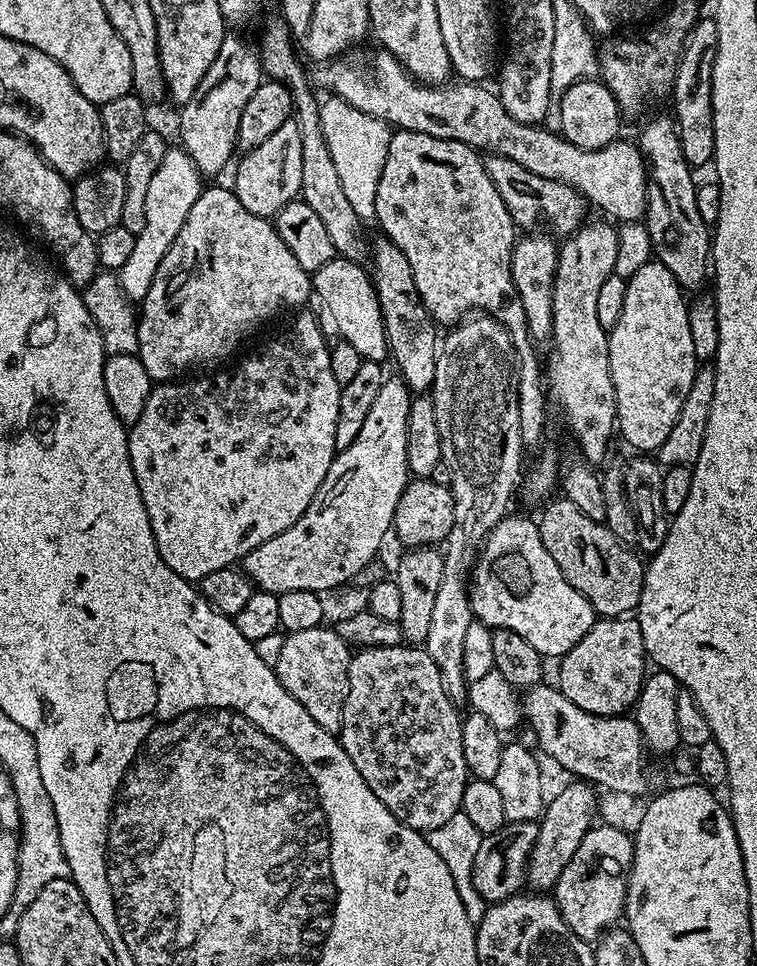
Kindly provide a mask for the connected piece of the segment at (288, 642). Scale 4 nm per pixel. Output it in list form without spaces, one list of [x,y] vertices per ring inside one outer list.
[[[332,626],[298,630],[283,638],[284,645],[274,659],[277,678],[290,694],[294,694],[294,698],[298,698],[298,702],[302,702],[302,706],[306,706],[306,714],[310,714],[322,730],[339,733],[348,693],[348,663],[353,658],[350,645]]]

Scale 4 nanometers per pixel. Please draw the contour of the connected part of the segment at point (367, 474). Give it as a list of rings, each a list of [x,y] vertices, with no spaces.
[[[392,374],[385,379],[382,390],[378,390],[378,398],[374,398],[374,406],[370,406],[370,414],[366,414],[366,422],[362,422],[362,430],[358,430],[358,438],[354,438],[354,442],[350,442],[348,448],[341,448],[337,451],[335,458],[332,460],[330,470],[322,482],[322,486],[318,486],[318,494],[314,494],[310,506],[302,514],[302,518],[298,518],[298,522],[294,522],[294,526],[282,530],[282,534],[270,538],[270,542],[262,542],[262,546],[258,546],[245,554],[242,561],[242,571],[245,572],[249,580],[252,581],[253,585],[259,591],[279,594],[289,592],[290,590],[310,590],[311,592],[327,594],[331,588],[340,588],[347,580],[354,579],[379,554],[380,547],[384,544],[384,539],[390,536],[390,533],[393,531],[398,502],[402,498],[404,489],[410,483],[408,459],[406,458],[406,442],[408,441],[408,411],[410,410],[413,399],[413,393],[410,391],[408,385],[400,379],[399,375]]]

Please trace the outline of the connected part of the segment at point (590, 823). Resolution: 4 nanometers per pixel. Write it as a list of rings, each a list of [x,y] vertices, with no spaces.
[[[579,778],[568,783],[572,784],[566,785],[553,800],[551,797],[545,803],[544,815],[538,821],[540,826],[538,838],[534,842],[534,850],[528,855],[526,884],[529,889],[540,894],[555,889],[558,878],[562,878],[562,870],[566,870],[578,846],[582,846],[582,838],[586,838],[586,834],[593,828],[597,819],[595,818],[597,789]]]

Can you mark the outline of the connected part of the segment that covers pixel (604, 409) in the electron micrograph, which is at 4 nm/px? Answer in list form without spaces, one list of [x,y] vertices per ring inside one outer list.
[[[599,218],[593,219],[591,222],[581,224],[580,229],[572,233],[559,245],[558,255],[556,258],[556,277],[554,278],[554,294],[552,295],[552,334],[550,337],[550,345],[552,344],[552,353],[549,354],[548,360],[546,356],[546,392],[554,403],[560,407],[560,412],[564,415],[564,424],[572,431],[572,436],[576,439],[576,444],[580,447],[580,452],[585,456],[587,463],[592,466],[596,464],[603,465],[605,463],[604,455],[608,452],[608,447],[612,444],[612,436],[614,440],[614,433],[617,431],[616,426],[616,395],[614,394],[614,382],[610,374],[610,362],[608,361],[608,332],[598,323],[598,290],[602,286],[602,282],[606,282],[606,278],[613,276],[615,270],[615,258],[618,253],[618,238],[617,229],[613,227],[607,219]]]

